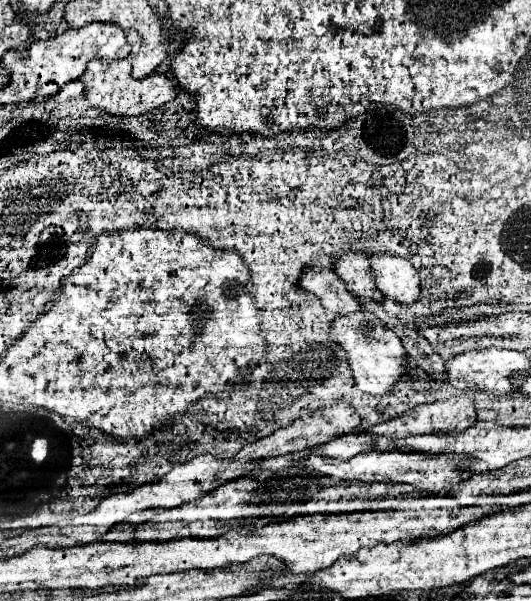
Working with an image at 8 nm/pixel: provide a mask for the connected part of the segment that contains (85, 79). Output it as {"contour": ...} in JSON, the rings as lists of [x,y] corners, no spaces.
{"contour":[[[134,30],[126,32],[128,44],[130,44],[130,56],[110,64],[104,64],[99,60],[91,60],[86,70],[79,80],[84,83],[84,96],[86,100],[98,108],[98,110],[106,110],[110,114],[118,114],[122,110],[142,110],[142,102],[144,102],[144,112],[146,108],[158,108],[162,104],[170,104],[172,100],[184,100],[184,94],[178,94],[176,84],[166,76],[166,74],[150,74],[142,80],[134,80],[131,75],[132,60],[134,60],[134,52],[138,52],[140,44],[138,42],[138,34],[134,34]]]}

